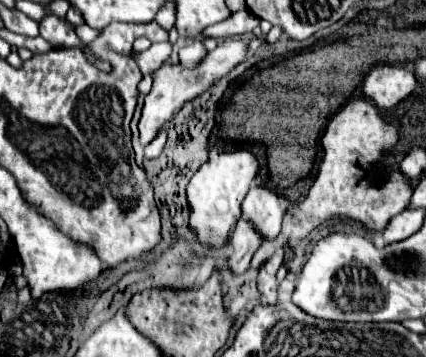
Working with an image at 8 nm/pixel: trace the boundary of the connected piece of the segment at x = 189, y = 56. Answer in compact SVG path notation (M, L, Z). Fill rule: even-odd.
M195 39L179 49L179 65L185 69L195 69L207 55L207 49L201 39Z

